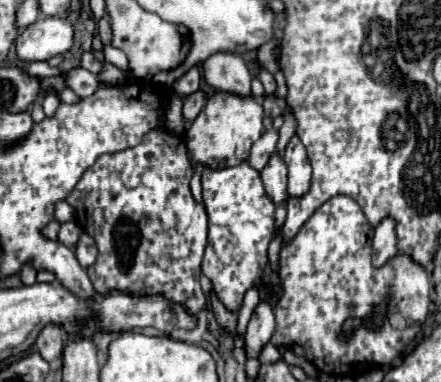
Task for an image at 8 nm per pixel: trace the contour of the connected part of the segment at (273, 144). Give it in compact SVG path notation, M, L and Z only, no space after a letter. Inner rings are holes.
M267 130L261 134L261 138L253 144L251 148L251 156L249 156L249 164L257 170L263 170L265 164L269 162L271 154L277 150L277 140L279 140L279 132L277 130Z

